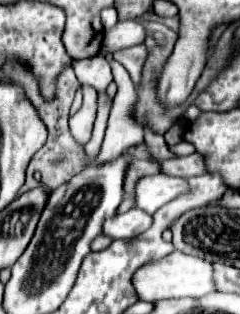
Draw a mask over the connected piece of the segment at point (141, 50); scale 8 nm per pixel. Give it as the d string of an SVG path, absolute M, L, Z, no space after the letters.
M133 45L133 47L127 47L127 49L121 49L113 55L115 61L119 61L127 73L131 75L135 87L141 83L141 69L145 65L145 59L149 55L149 49L145 45Z

